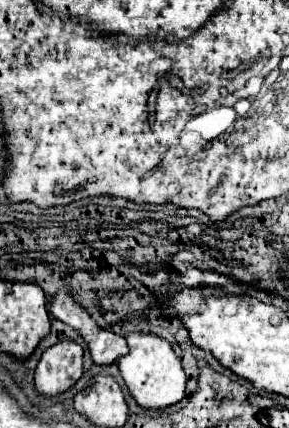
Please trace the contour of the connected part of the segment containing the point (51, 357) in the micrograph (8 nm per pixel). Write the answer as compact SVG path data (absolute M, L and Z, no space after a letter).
M59 341L49 347L35 371L35 391L55 397L71 389L83 375L83 349L75 341Z

